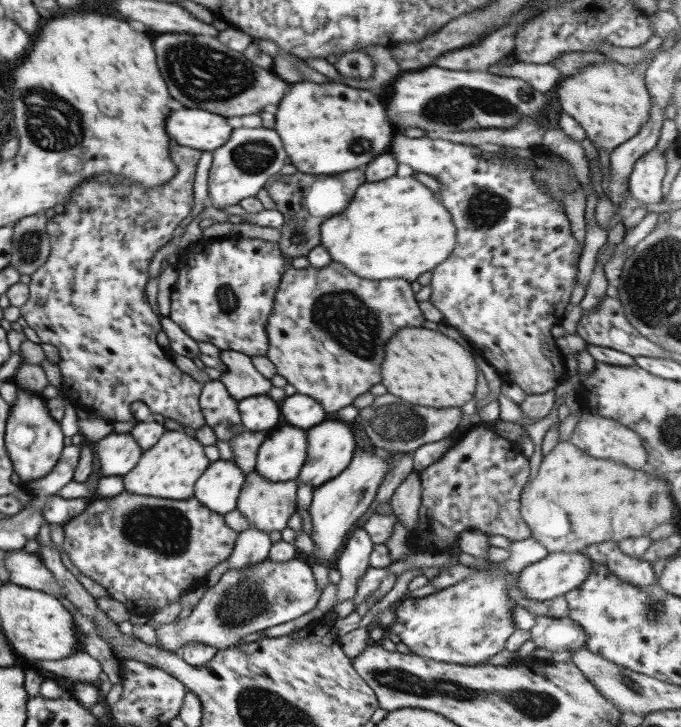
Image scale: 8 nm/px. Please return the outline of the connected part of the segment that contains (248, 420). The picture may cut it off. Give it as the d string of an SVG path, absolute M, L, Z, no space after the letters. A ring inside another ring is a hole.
M265 395L238 400L238 413L247 431L269 432L279 422L279 403Z

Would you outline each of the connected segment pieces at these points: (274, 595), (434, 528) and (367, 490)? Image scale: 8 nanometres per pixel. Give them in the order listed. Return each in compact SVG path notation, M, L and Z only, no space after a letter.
M268 559L251 567L223 572L214 586L206 587L197 605L183 619L154 629L161 648L179 654L187 643L201 643L216 650L237 644L243 636L289 622L309 612L318 602L322 590L315 585L310 566L301 560L271 562Z
M478 425L463 432L441 458L418 473L420 478L420 505L417 524L409 531L410 545L418 552L449 555L449 546L456 546L456 539L463 531L479 531L485 535L505 536L510 542L531 537L530 530L518 511L520 492L523 489L529 465L516 442L505 440L491 428Z
M374 449L373 452L366 452L366 451L360 451L355 452L352 454L351 460L349 461L349 464L344 468L343 471L341 471L337 476L334 476L331 480L328 480L327 482L324 482L323 484L320 484L319 486L316 486L313 489L312 492L312 499L309 503L309 506L306 508L307 512L309 513L309 516L311 517L311 541L313 541L313 546L315 547L315 550L313 550L312 556L314 559L317 560L324 560L324 561L331 561L332 559L335 559L335 552L337 552L337 549L341 544L343 544L344 538L348 535L349 529L351 526L353 526L354 522L367 510L367 508L371 507L372 500L374 499L375 493L377 492L377 489L379 488L382 478L385 476L385 473L388 472L390 469L390 462L392 461L392 458L397 454L397 452L388 452L388 451L378 451L377 449Z

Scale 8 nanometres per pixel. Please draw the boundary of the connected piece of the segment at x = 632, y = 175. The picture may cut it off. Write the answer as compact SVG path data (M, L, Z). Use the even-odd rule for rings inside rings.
M648 150L635 162L629 173L627 190L639 202L660 202L661 181L665 176L665 156L663 151Z

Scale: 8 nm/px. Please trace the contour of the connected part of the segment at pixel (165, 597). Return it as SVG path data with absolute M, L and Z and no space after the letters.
M129 492L91 499L77 516L62 527L61 548L80 574L96 581L109 599L124 604L130 614L149 617L180 599L183 592L204 585L206 574L231 555L238 534L227 528L223 515L206 509L195 497L163 500L149 496L129 496Z

